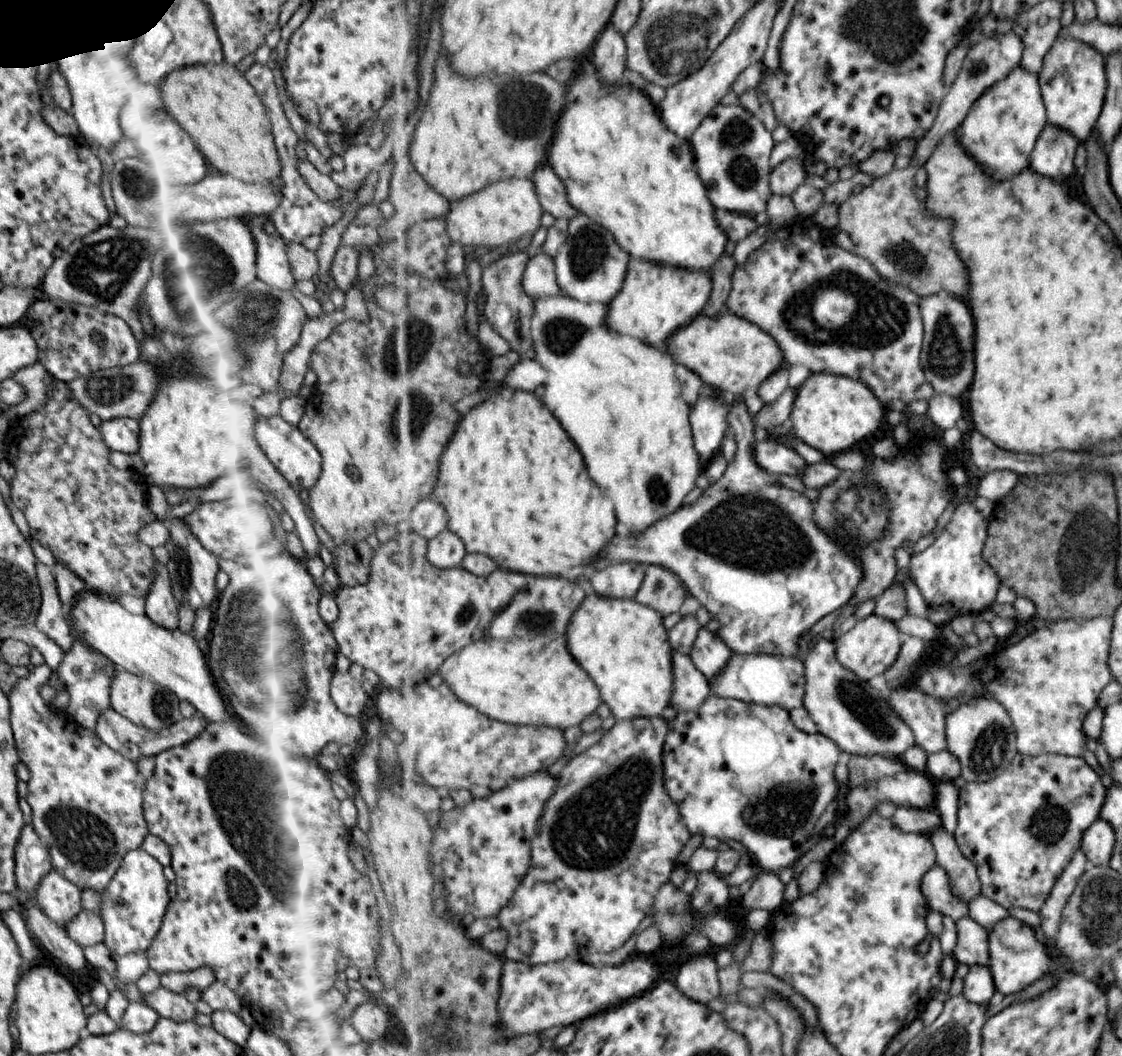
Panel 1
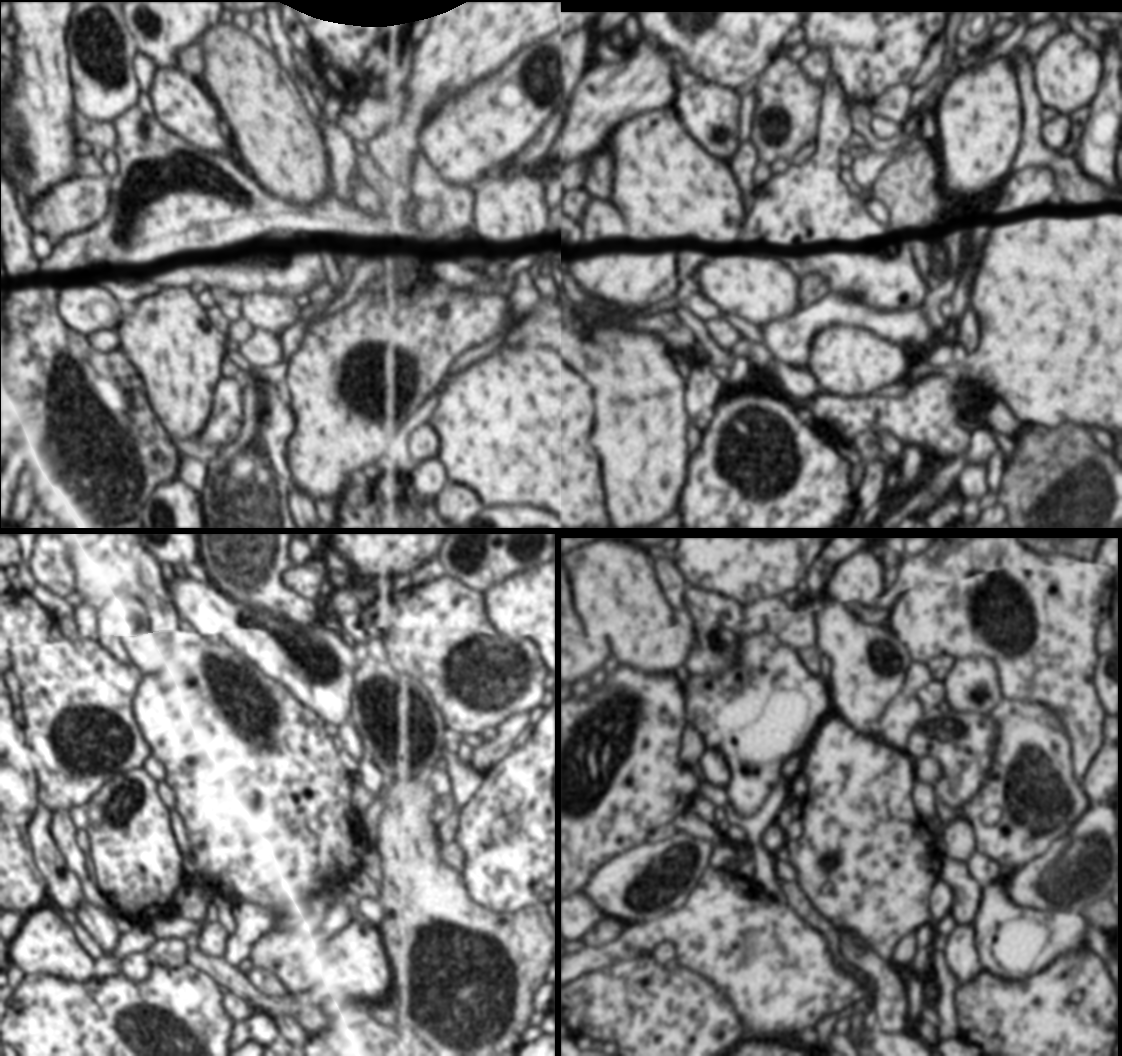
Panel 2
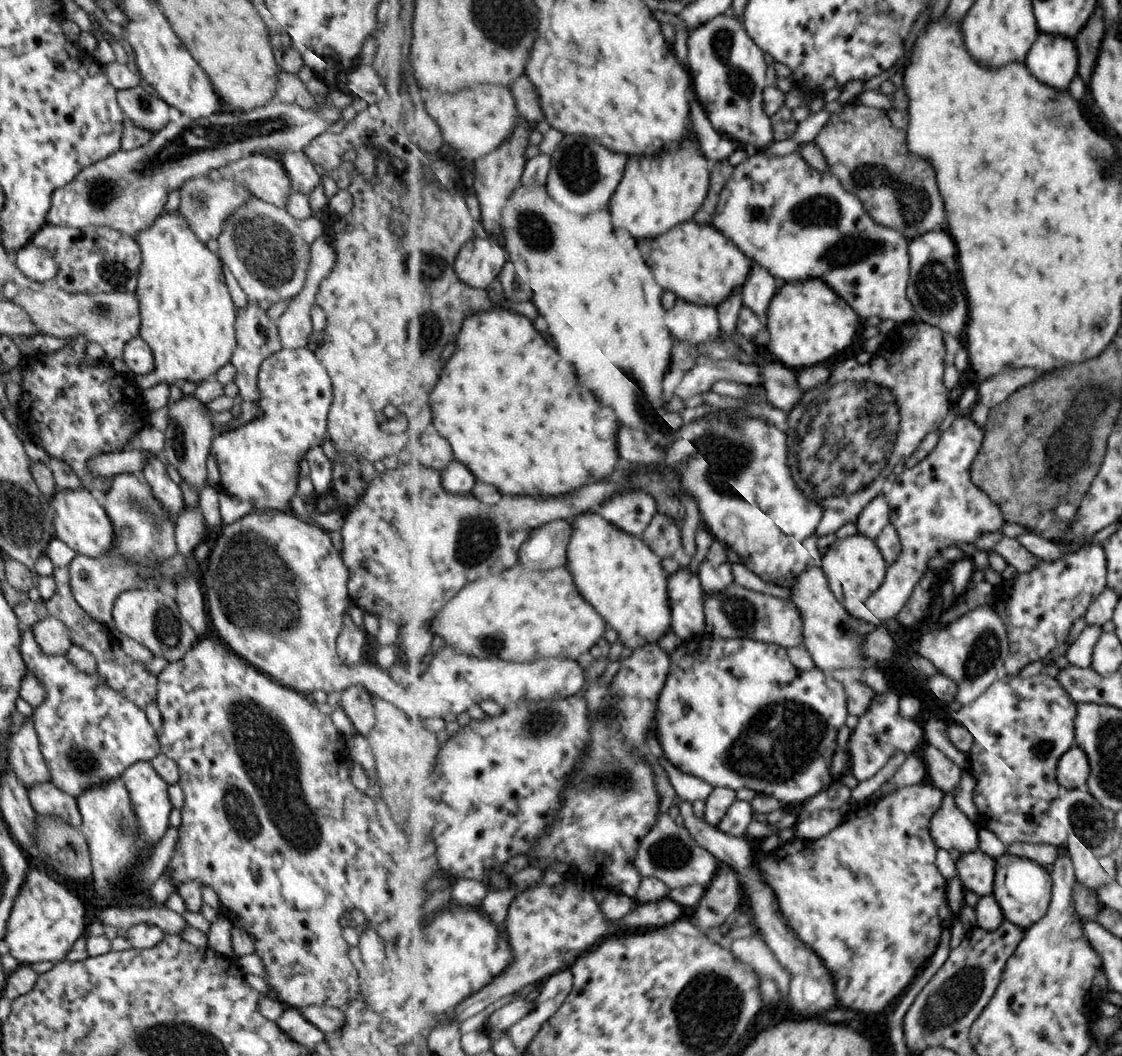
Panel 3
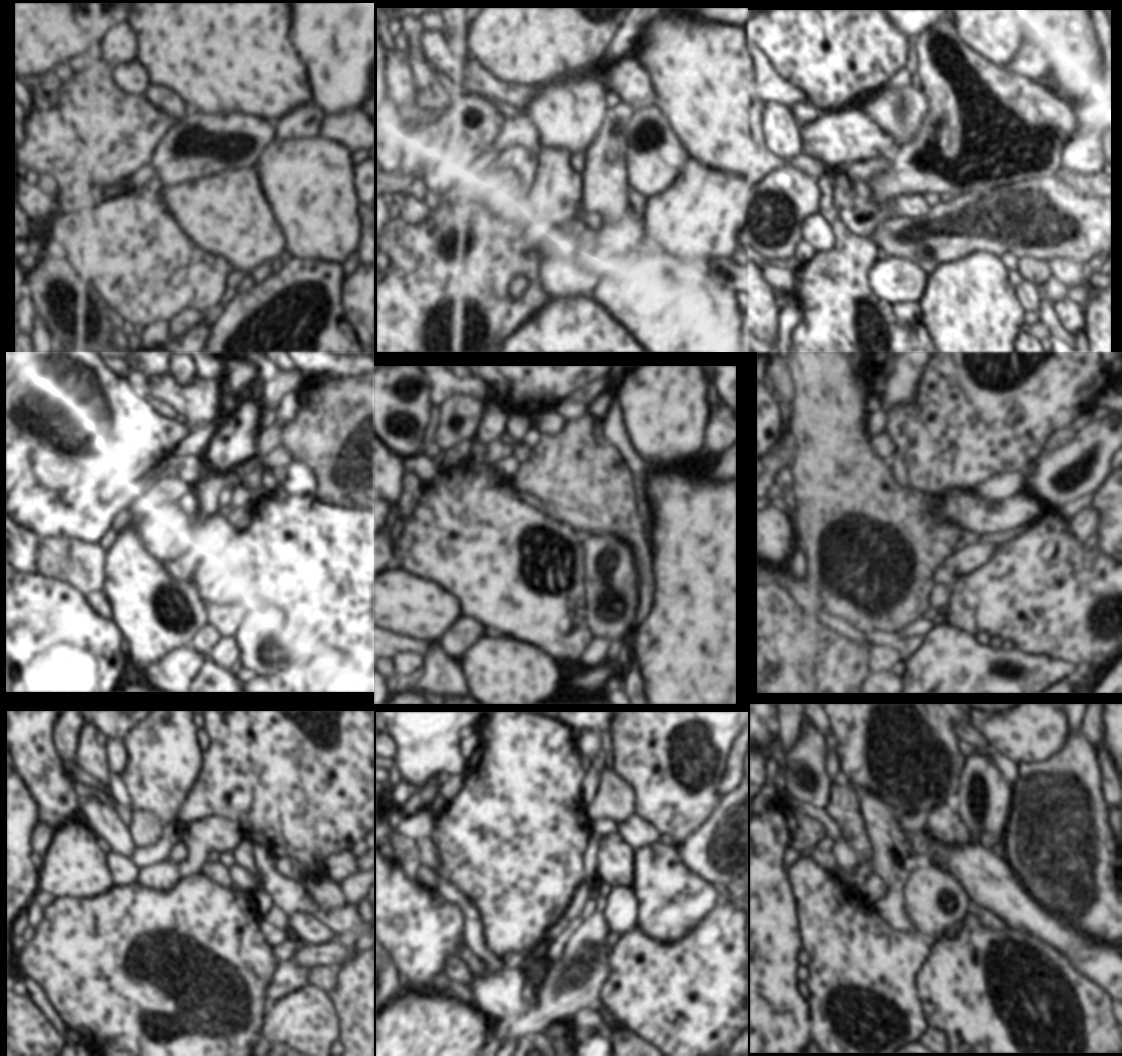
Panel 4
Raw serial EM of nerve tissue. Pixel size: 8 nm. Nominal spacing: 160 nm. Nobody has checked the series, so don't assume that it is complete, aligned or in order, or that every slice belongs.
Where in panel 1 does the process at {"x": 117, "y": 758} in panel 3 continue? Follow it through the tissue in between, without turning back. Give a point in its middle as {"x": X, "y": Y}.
{"x": 86, "y": 802}

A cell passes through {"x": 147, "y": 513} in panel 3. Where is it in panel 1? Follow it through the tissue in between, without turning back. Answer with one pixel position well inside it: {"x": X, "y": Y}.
{"x": 86, "y": 674}

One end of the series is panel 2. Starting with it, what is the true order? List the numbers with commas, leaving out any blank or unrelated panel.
2, 4, 1, 3

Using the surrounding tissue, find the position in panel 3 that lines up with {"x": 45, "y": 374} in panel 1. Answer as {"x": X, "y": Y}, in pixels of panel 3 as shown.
{"x": 54, "y": 293}

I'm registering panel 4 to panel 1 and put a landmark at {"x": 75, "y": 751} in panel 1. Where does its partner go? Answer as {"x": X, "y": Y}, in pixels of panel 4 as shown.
{"x": 858, "y": 937}

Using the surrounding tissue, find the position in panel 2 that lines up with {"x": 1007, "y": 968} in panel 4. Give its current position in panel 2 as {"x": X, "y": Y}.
{"x": 218, "y": 677}

